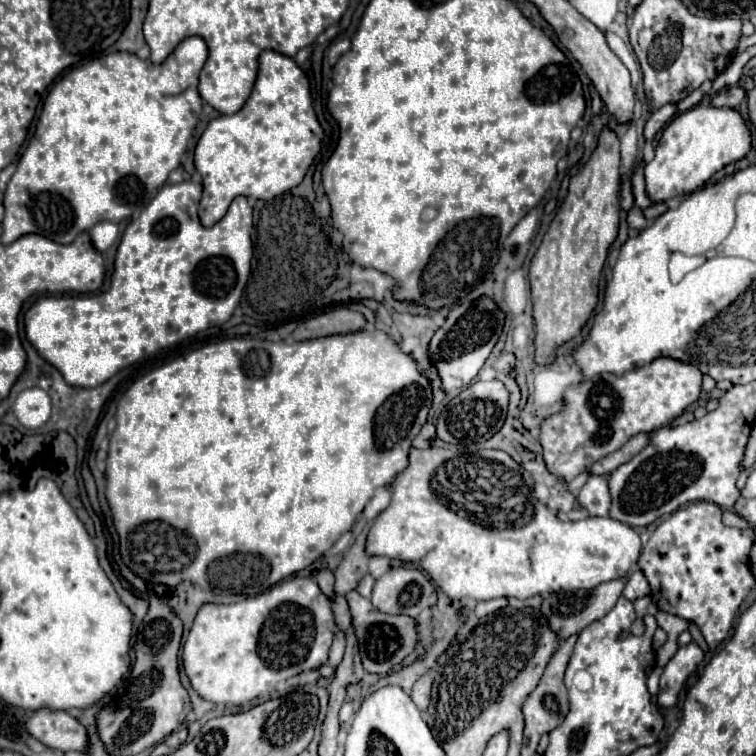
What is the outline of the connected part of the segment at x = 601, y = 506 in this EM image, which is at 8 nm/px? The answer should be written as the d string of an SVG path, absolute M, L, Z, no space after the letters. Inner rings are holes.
M591 475L577 495L577 503L591 517L607 517L611 507L611 495L607 487L607 477Z

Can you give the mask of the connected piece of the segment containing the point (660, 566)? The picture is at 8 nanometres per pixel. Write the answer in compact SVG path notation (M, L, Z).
M695 501L661 521L643 547L639 567L651 585L651 597L657 607L695 623L711 651L727 639L741 603L755 587L749 569L753 539L753 529L723 525L719 505Z

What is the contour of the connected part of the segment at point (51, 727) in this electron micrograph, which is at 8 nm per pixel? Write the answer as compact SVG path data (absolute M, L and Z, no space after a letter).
M31 711L25 717L27 731L45 747L57 751L85 751L87 731L67 711Z

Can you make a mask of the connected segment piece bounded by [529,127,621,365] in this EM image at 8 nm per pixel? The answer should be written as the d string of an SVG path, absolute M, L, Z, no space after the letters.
M603 127L597 139L597 147L593 149L589 161L583 165L583 169L571 177L569 191L565 201L561 203L555 219L551 221L543 243L539 251L535 253L531 261L531 297L533 297L533 317L535 317L535 347L537 347L537 363L547 363L555 357L555 349L565 343L567 339L573 339L585 321L589 319L591 311L597 305L599 295L599 277L601 267L607 257L609 245L617 237L619 227L619 137L609 127Z

